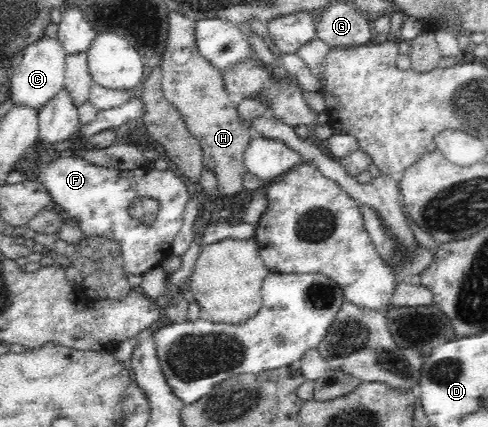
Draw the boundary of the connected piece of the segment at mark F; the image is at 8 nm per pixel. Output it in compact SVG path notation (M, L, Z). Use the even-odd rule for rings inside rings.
M63 155L52 162L40 162L41 166L34 173L34 180L42 182L46 187L54 204L58 204L64 212L72 216L77 222L77 226L84 235L104 236L104 238L114 238L116 242L120 242L121 252L123 254L123 269L126 274L143 275L147 270L158 267L171 257L171 248L174 238L178 236L178 231L182 228L182 218L184 218L184 210L186 204L190 200L190 191L188 190L187 179L176 176L174 172L166 170L156 170L156 168L134 168L132 170L118 170L117 168L106 168L105 166L96 166L90 164L82 157L72 157ZM136 198L154 198L160 204L160 212L154 220L154 224L140 224L138 220L130 218L128 214L128 206L136 200Z

